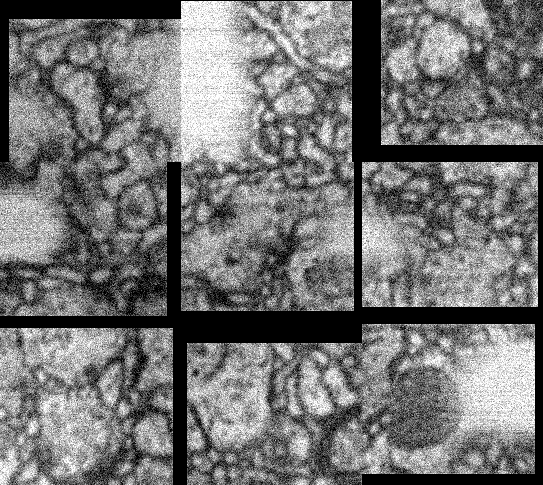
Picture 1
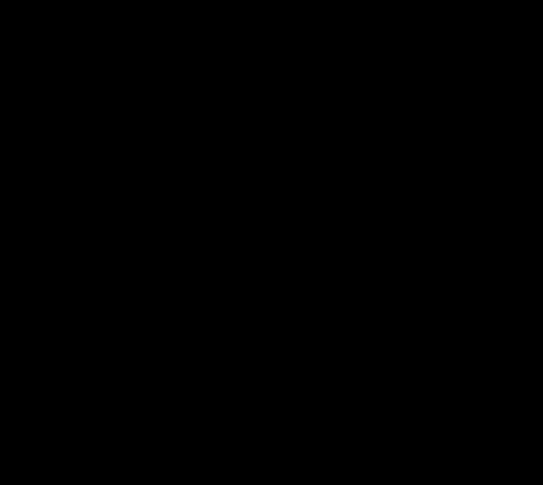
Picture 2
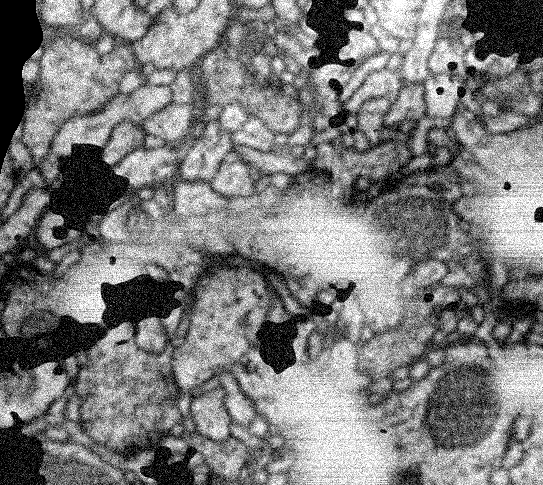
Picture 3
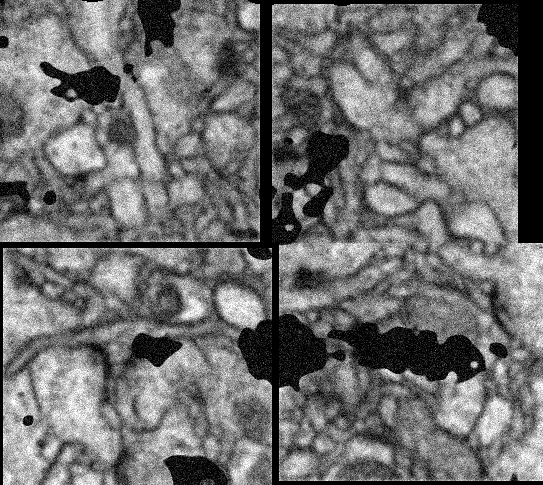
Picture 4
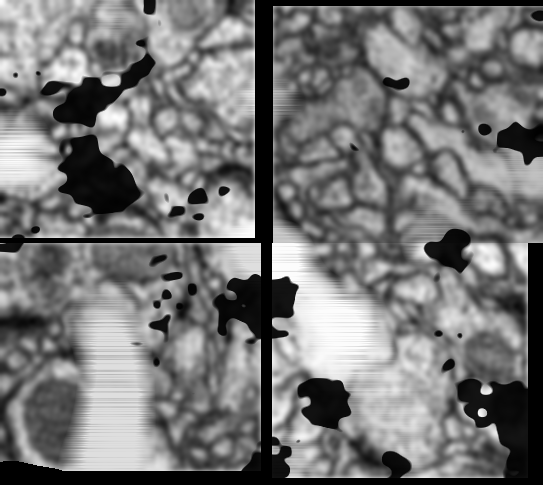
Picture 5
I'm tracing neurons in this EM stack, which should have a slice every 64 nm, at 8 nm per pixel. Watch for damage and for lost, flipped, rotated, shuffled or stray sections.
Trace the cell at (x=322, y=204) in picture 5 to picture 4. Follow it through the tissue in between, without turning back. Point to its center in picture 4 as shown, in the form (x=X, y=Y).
(x=71, y=252)

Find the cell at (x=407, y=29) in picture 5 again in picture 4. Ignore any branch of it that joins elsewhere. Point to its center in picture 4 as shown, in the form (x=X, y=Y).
(x=364, y=54)

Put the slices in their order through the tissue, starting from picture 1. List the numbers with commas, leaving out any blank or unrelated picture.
1, 4, 3, 5

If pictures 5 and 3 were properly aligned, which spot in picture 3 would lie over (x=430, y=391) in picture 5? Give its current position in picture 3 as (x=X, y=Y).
(x=95, y=372)

